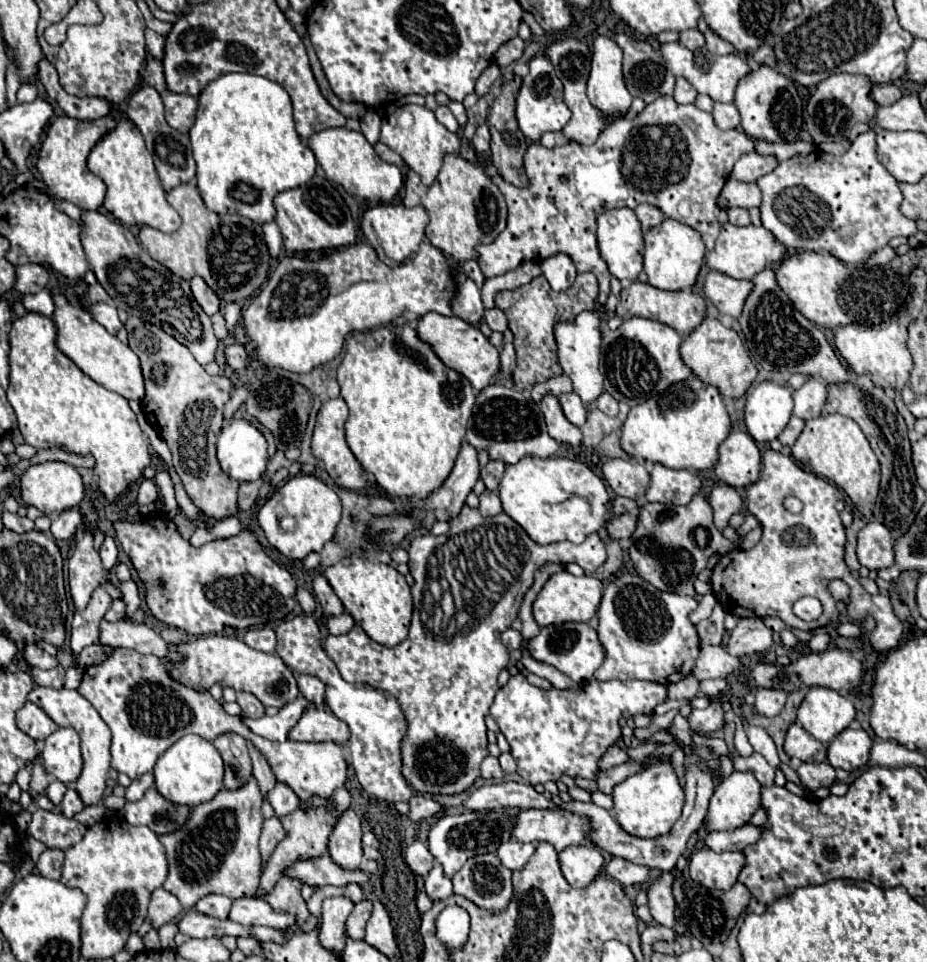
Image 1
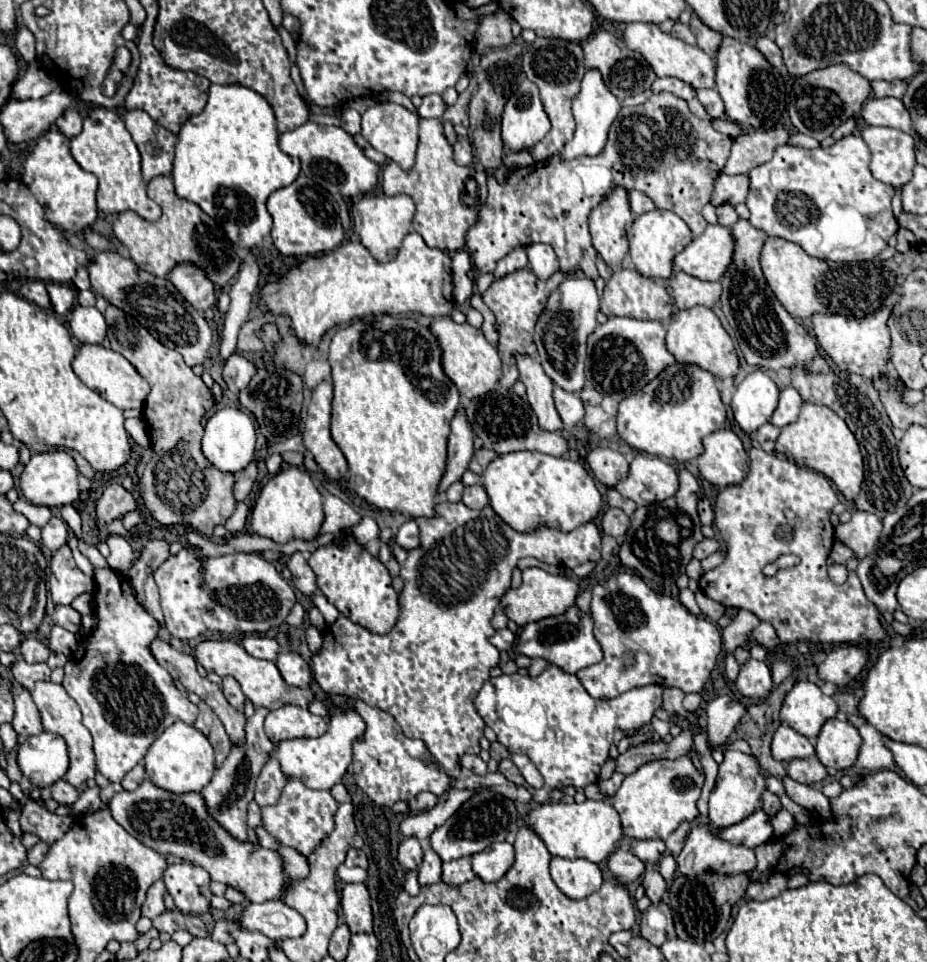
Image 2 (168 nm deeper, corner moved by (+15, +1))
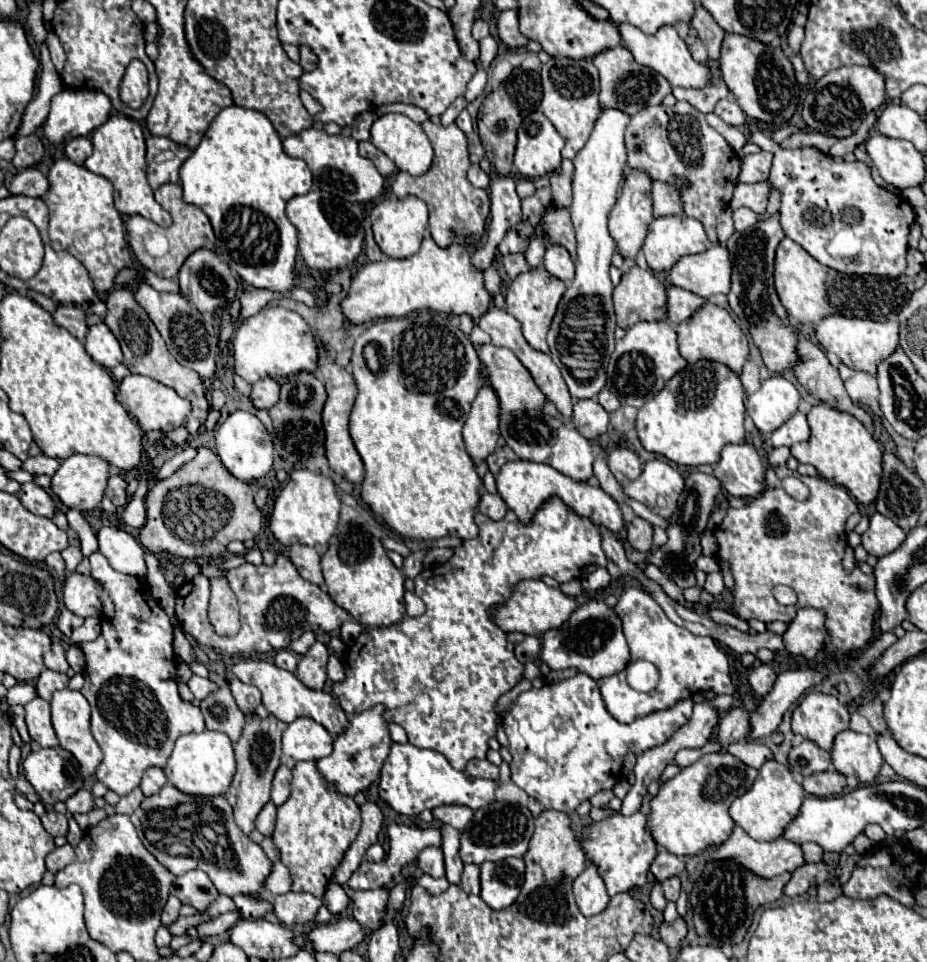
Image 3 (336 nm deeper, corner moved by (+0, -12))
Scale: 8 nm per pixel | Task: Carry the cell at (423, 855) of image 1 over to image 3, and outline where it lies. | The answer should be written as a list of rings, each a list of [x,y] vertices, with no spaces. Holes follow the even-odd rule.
[[[425,847],[417,857],[419,869],[431,877],[443,877],[445,865],[443,865],[443,851],[439,847]]]

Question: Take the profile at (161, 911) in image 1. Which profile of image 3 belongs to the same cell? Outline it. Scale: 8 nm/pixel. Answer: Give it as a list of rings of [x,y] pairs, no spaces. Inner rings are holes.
[[[169,895],[169,901],[163,909],[163,919],[161,919],[165,927],[169,927],[171,923],[175,923],[179,919],[179,909],[181,909],[181,901],[175,895]]]

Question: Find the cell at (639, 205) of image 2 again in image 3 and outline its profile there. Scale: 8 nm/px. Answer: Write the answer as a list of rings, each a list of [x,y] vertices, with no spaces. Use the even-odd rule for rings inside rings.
[[[653,183],[651,189],[653,199],[653,217],[681,215],[683,207],[679,207],[679,189],[667,183]]]

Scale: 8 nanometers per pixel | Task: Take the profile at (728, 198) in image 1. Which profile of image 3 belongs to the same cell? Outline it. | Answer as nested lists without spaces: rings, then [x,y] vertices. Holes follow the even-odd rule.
[[[765,181],[763,183],[753,183],[753,185],[737,183],[729,207],[733,211],[739,209],[739,207],[747,207],[755,213],[763,213],[765,207],[767,207],[767,197],[769,197],[769,185]]]

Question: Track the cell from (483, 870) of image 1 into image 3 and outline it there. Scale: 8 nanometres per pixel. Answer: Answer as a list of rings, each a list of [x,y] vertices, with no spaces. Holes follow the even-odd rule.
[[[465,865],[463,877],[461,877],[461,887],[465,893],[479,895],[481,893],[481,883],[479,883],[479,867],[477,865]]]

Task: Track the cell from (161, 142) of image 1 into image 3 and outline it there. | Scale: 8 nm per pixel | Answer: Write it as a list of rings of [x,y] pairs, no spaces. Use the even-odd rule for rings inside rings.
[[[169,137],[146,139],[147,179],[153,189],[159,189],[167,183],[179,181],[179,169],[189,159],[191,149],[171,141]]]

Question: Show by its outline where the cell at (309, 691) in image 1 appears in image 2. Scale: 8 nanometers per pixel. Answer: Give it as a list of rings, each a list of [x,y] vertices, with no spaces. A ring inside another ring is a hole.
[[[286,652],[286,654],[278,654],[276,666],[282,674],[282,678],[290,684],[290,686],[298,686],[298,688],[306,688],[312,680],[312,670],[310,664],[304,656],[300,656],[298,652]]]

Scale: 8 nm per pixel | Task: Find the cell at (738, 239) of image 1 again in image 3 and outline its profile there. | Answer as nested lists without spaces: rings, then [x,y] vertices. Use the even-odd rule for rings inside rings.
[[[721,245],[681,257],[669,271],[669,283],[697,293],[705,299],[717,293],[727,293],[731,285],[731,259],[729,251]]]

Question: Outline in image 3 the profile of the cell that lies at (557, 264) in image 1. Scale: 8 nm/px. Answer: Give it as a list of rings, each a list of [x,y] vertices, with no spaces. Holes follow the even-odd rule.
[[[553,245],[553,247],[547,249],[543,265],[545,265],[545,269],[553,277],[557,277],[557,279],[561,279],[565,283],[571,281],[573,275],[575,275],[575,265],[573,265],[567,249],[565,247],[559,247],[559,245]]]

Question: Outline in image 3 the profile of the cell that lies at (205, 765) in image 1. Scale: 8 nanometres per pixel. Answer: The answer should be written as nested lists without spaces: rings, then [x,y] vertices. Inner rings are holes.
[[[207,729],[203,733],[181,735],[175,741],[173,753],[163,771],[167,781],[187,795],[199,795],[199,797],[225,795],[235,775],[235,755],[231,739],[227,739],[227,735],[219,731],[207,731]]]

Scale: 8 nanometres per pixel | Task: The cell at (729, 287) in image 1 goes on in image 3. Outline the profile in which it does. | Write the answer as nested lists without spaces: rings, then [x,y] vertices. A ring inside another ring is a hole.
[[[667,287],[667,321],[671,325],[681,323],[683,319],[689,319],[699,307],[707,303],[705,297],[699,297],[687,289],[681,287]]]

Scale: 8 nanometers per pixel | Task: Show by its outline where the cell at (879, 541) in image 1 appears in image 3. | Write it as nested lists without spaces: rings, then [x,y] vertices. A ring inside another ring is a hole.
[[[875,513],[871,517],[869,529],[861,535],[861,545],[869,555],[883,557],[883,555],[895,551],[895,547],[899,547],[899,543],[903,543],[903,539],[905,539],[905,533],[899,525],[891,523],[891,519],[887,519],[885,515]]]

